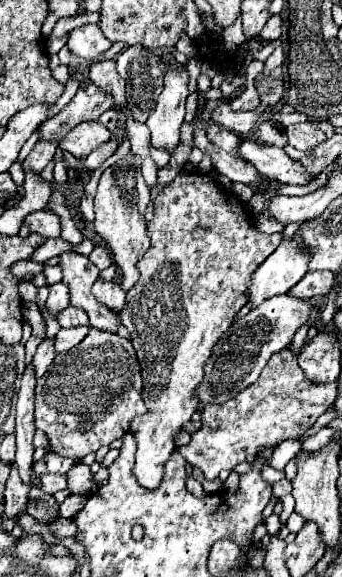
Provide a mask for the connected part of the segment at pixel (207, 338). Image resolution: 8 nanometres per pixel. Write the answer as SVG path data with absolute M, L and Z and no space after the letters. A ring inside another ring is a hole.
M180 173L174 181L170 181L168 185L164 185L156 199L152 201L154 203L154 219L148 223L148 237L150 237L150 249L146 251L146 255L138 261L138 271L140 271L140 279L138 283L126 293L126 305L124 309L120 311L120 319L122 323L128 327L128 331L132 333L132 347L138 355L138 363L140 363L140 369L142 369L142 401L144 405L148 407L148 413L140 415L140 417L134 417L132 423L130 423L130 433L134 435L136 439L136 465L132 469L132 475L136 477L138 485L152 491L160 485L162 477L164 477L164 465L166 461L170 459L172 451L174 451L174 435L180 431L182 423L184 421L190 421L190 417L198 411L198 399L194 397L194 389L198 387L198 381L202 381L202 371L204 371L204 363L208 361L210 353L212 353L212 347L216 345L218 337L232 325L234 321L234 315L246 305L246 297L248 297L248 287L252 285L252 273L264 263L264 259L280 245L282 241L282 235L280 233L274 233L274 235L266 235L266 233L260 233L258 229L252 227L250 223L250 215L248 215L248 209L246 205L240 201L240 199L228 199L220 187L216 187L206 175L200 175L200 173Z

